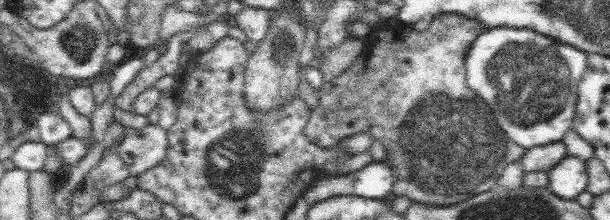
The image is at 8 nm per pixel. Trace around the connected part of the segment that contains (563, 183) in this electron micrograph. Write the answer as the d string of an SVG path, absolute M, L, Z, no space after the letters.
M567 155L547 174L549 188L561 198L576 199L579 193L587 189L589 176L586 161L581 158Z

